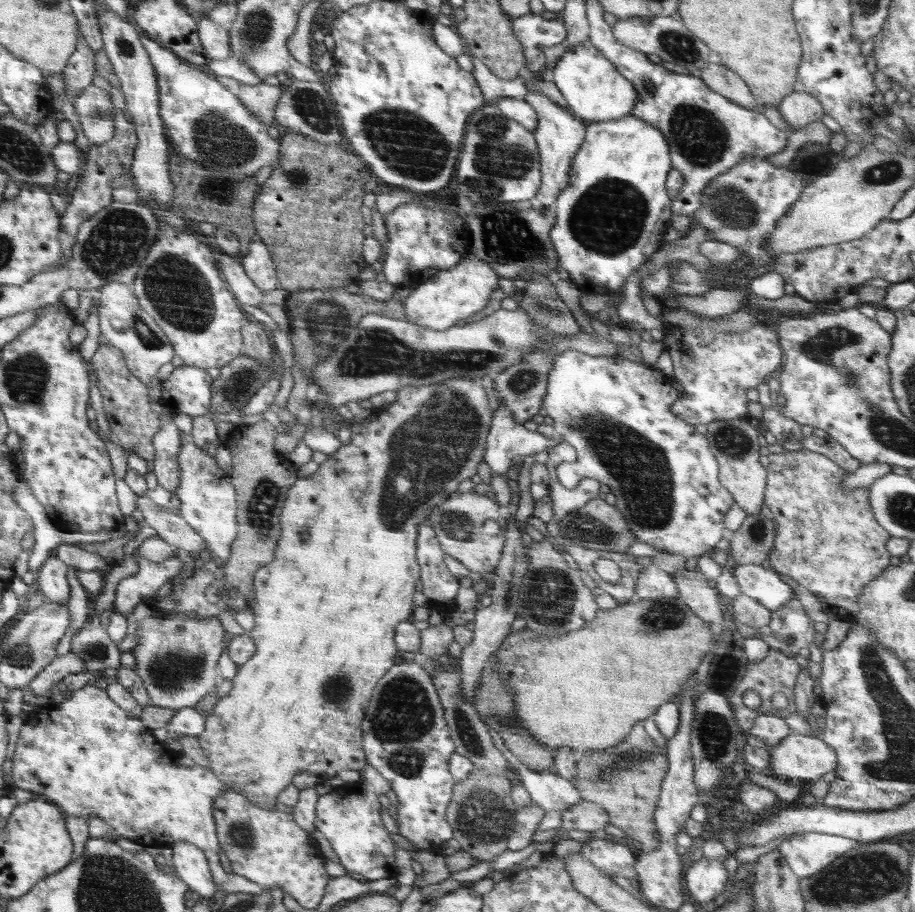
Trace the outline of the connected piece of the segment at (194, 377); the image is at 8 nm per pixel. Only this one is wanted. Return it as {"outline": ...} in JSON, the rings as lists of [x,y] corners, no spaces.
{"outline":[[[182,365],[174,368],[168,380],[164,380],[160,401],[170,412],[200,417],[210,408],[210,386],[212,378],[204,369]]]}

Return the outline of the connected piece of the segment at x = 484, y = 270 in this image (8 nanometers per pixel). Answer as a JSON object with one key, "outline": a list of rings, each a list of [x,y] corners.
{"outline":[[[469,254],[451,269],[437,270],[419,278],[415,288],[411,288],[410,295],[405,298],[405,318],[412,324],[432,330],[448,330],[456,325],[458,320],[468,318],[482,310],[491,292],[498,287],[500,276],[482,258]]]}

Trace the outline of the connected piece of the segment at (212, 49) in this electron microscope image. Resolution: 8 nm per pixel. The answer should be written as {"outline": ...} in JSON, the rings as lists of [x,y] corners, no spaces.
{"outline":[[[200,15],[197,18],[199,41],[203,43],[206,57],[210,60],[223,61],[232,56],[228,28],[211,21],[208,15]]]}

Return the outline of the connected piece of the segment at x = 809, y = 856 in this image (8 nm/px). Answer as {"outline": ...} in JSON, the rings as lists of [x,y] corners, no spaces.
{"outline":[[[809,833],[795,835],[782,842],[777,850],[798,878],[808,878],[838,859],[844,853],[858,847],[859,841],[842,836]]]}

